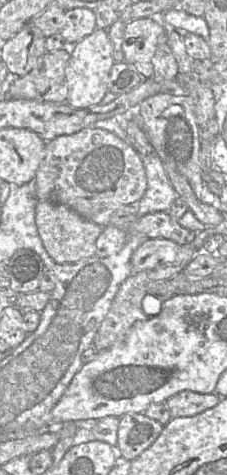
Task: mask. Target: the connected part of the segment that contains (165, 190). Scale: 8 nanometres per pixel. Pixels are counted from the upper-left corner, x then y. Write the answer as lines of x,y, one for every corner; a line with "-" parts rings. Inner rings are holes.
157,154
142,156
142,159
147,178
147,189
145,195
139,201
130,205
138,206
140,216
147,213
167,212
172,203
179,198
179,195
173,188
163,163

